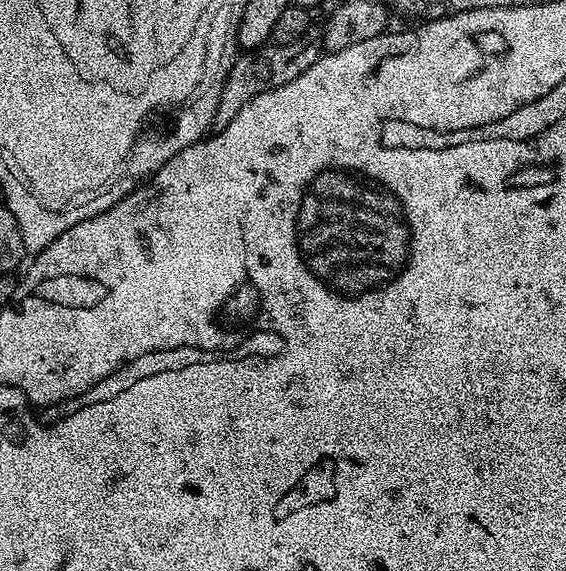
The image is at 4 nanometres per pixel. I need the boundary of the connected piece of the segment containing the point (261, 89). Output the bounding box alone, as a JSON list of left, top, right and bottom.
[212,37,323,131]

